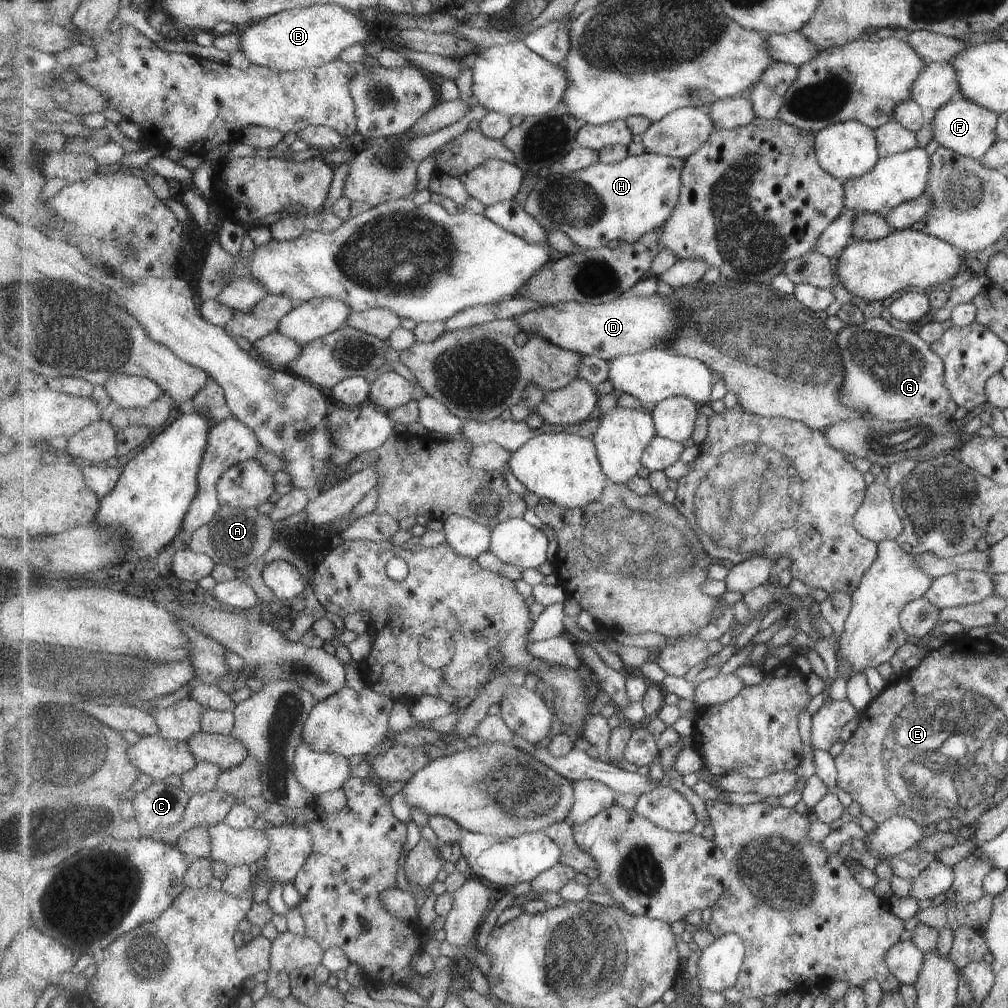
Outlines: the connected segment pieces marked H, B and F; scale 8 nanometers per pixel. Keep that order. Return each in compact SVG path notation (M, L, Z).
M649 151L642 155L629 155L625 160L618 163L597 163L587 168L581 169L579 172L568 173L553 173L547 177L543 177L536 185L535 188L529 193L527 200L522 204L526 212L536 221L544 226L546 230L560 230L567 234L574 244L583 246L585 249L596 249L605 247L611 240L618 240L620 243L636 243L642 238L644 234L650 233L652 230L659 230L671 218L674 213L675 207L678 205L680 194L682 193L682 176L686 165L685 159L678 159L677 157L668 157L665 155L658 155L650 153Z
M311 5L281 11L239 31L240 48L253 65L284 73L320 67L354 44L366 44L369 30L359 14L339 5Z
M958 95L930 113L928 117L932 118L932 138L937 144L975 160L980 159L997 138L994 126L997 124L998 114Z

